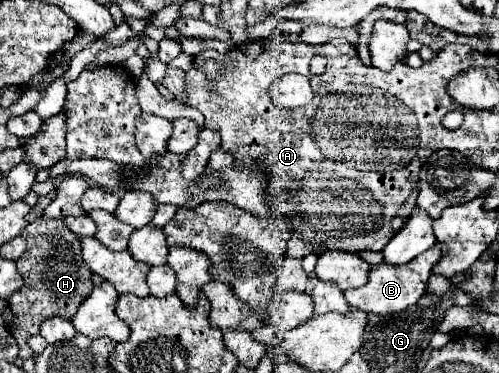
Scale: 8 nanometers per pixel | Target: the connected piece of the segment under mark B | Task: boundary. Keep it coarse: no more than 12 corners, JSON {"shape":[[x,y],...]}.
{"shape":[[430,247],[402,267],[374,265],[344,293],[366,313],[398,313],[426,291],[442,257]]}

